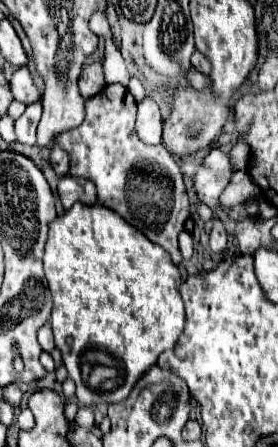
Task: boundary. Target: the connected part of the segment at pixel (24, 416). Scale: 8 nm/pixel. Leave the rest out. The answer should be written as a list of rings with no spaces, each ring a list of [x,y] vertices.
[[[27,407],[21,409],[21,413],[17,415],[17,423],[19,423],[19,427],[21,427],[23,431],[31,431],[33,425],[35,425],[35,421],[33,421],[33,413],[31,413]]]

